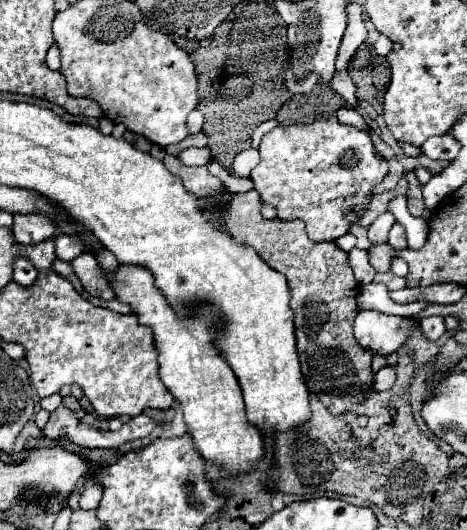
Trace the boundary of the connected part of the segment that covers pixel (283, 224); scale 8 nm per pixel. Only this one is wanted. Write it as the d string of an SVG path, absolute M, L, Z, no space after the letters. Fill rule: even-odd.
M166 155L162 159L162 163L166 165L166 169L180 177L184 187L194 193L198 199L210 201L214 199L218 205L218 211L222 213L222 223L226 225L226 231L238 241L238 243L246 243L250 247L254 247L254 251L276 271L280 271L286 279L288 279L288 287L292 293L292 301L290 307L294 311L294 327L296 327L296 341L298 341L298 357L302 363L302 375L306 381L306 387L326 405L326 409L332 415L338 413L346 413L350 409L356 409L358 405L362 405L362 401L374 393L374 373L370 369L372 365L372 353L370 349L362 349L358 345L358 341L354 339L352 333L352 325L354 325L354 317L358 315L358 305L356 305L356 295L358 295L358 283L354 279L354 273L348 265L348 253L340 251L334 243L316 243L312 239L308 239L306 235L306 227L302 221L294 219L294 221L282 221L278 217L274 219L264 219L260 215L258 209L258 193L252 189L248 193L228 193L224 189L224 183L210 175L206 167L186 167L180 163L178 157Z

